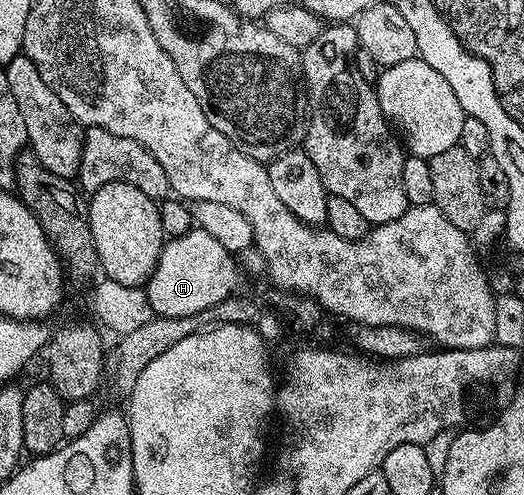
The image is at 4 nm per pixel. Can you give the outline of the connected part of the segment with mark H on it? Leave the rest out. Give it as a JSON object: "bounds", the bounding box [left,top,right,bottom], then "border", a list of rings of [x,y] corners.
{"bounds":[145,228,241,317],"border":[[[192,228],[184,235],[170,237],[164,243],[145,291],[156,315],[191,317],[234,295],[240,289],[241,278],[236,257],[225,250],[213,235]]]}

